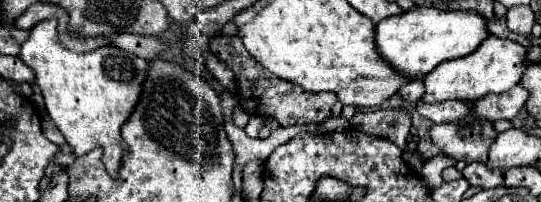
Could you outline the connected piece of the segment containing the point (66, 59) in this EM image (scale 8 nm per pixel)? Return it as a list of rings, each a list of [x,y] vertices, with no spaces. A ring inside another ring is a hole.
[[[44,20],[32,28],[30,38],[22,44],[20,58],[34,70],[46,110],[66,142],[72,146],[74,156],[84,156],[92,148],[102,148],[102,162],[108,174],[118,178],[120,162],[126,152],[120,128],[140,100],[144,78],[150,70],[148,60],[128,54],[116,46],[102,46],[102,50],[86,54],[66,50],[56,38],[56,20]]]

